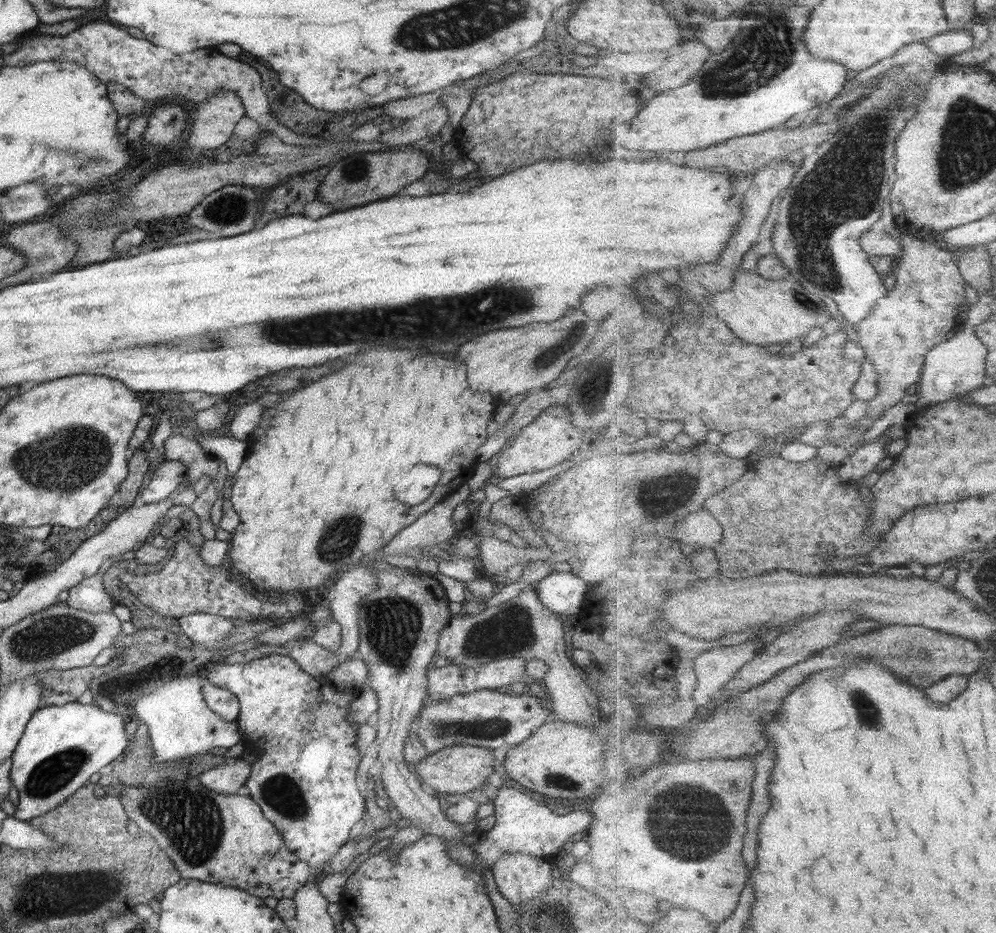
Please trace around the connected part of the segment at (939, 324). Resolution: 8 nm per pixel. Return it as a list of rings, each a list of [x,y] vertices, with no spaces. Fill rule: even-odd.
[[[911,233],[901,234],[904,253],[895,271],[897,284],[879,300],[881,306],[862,320],[856,330],[858,342],[879,373],[879,394],[868,400],[868,418],[877,419],[887,408],[901,402],[905,389],[919,385],[927,353],[938,344],[951,340],[965,326],[971,305],[967,303],[965,278],[958,265],[957,251],[937,248],[934,243],[916,239]]]

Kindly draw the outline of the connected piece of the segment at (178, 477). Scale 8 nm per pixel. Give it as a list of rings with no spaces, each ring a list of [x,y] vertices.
[[[162,459],[154,464],[153,476],[143,488],[142,498],[145,504],[161,502],[173,495],[186,474],[184,464],[179,461]]]

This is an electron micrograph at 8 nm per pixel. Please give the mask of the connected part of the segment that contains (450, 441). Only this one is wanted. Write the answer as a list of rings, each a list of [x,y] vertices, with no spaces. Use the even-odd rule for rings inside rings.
[[[383,348],[367,350],[367,352],[359,354],[359,360],[345,366],[341,372],[335,372],[327,378],[321,378],[321,380],[297,390],[295,394],[288,392],[283,393],[283,395],[286,397],[275,403],[275,406],[272,406],[273,410],[264,408],[259,424],[252,430],[247,440],[246,457],[231,480],[229,501],[233,511],[238,515],[238,523],[228,540],[229,550],[226,566],[233,566],[237,572],[241,572],[255,588],[281,590],[289,595],[297,590],[309,590],[309,588],[317,588],[323,583],[330,583],[344,573],[348,566],[355,565],[355,560],[366,558],[371,552],[386,546],[402,528],[415,522],[419,516],[455,492],[455,488],[459,489],[465,480],[469,480],[469,470],[461,470],[461,468],[475,468],[477,449],[486,441],[487,422],[492,418],[494,408],[498,403],[493,395],[473,392],[469,388],[466,381],[466,367],[462,362],[443,360],[439,356],[423,354],[423,352],[387,350],[387,348],[385,350]],[[415,464],[437,466],[441,478],[434,487],[435,500],[425,500],[425,502],[419,502],[419,504],[407,508],[405,504],[395,500],[393,490],[391,490],[391,478],[397,472],[403,472]]]

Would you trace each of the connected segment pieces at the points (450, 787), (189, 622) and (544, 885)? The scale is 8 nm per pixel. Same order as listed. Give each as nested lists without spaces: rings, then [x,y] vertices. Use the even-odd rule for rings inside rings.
[[[465,745],[448,746],[437,752],[428,754],[421,763],[411,766],[411,770],[418,776],[420,783],[430,786],[437,791],[437,796],[465,793],[467,795],[484,787],[487,777],[493,772],[493,750]]]
[[[204,613],[189,614],[176,619],[180,630],[191,642],[201,644],[205,650],[214,650],[214,648],[223,647],[224,638],[230,634],[231,620],[216,615],[207,615]]]
[[[504,854],[490,870],[498,891],[514,908],[536,898],[552,885],[551,863],[530,854]]]

